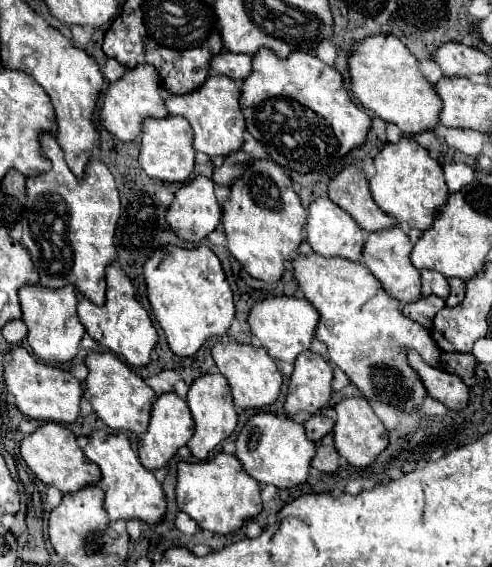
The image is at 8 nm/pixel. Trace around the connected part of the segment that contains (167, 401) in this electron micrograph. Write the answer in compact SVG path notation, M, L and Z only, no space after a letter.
M165 393L161 397L157 397L157 401L153 403L151 409L151 421L149 421L149 429L145 431L145 435L139 437L139 461L147 471L155 471L155 469L163 469L169 459L177 453L179 447L187 445L187 441L193 437L193 419L191 419L191 411L187 407L187 403L177 395L177 393Z

